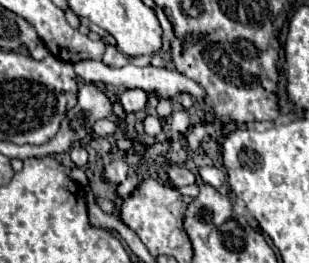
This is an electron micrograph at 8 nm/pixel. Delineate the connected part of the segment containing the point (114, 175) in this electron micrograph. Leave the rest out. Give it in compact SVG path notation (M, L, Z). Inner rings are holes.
M114 158L104 168L104 180L106 182L122 182L122 180L126 180L128 170L130 170L130 166L128 166L126 158Z

